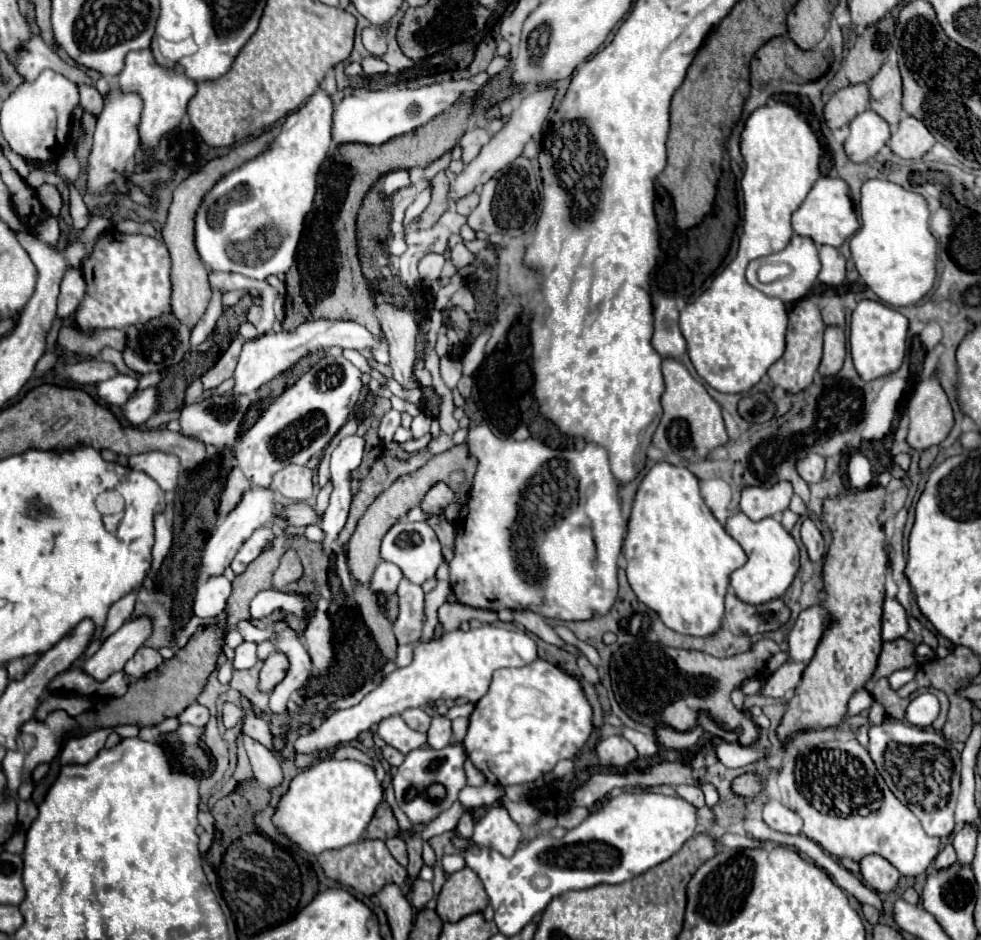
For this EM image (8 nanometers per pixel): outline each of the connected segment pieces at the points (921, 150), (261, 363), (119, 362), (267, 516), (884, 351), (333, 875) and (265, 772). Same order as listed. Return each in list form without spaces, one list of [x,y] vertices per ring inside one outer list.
[[[904,115],[896,131],[892,133],[888,147],[902,159],[922,159],[934,143],[936,139],[918,119]]]
[[[318,319],[312,323],[302,323],[294,333],[274,333],[262,335],[256,341],[246,341],[244,349],[240,353],[236,371],[234,371],[234,395],[250,395],[256,393],[264,383],[280,375],[282,371],[290,369],[302,355],[306,355],[308,349],[314,347],[328,347],[328,345],[340,345],[346,349],[368,349],[368,347],[380,347],[386,343],[386,339],[376,339],[366,327],[354,323],[354,321],[328,321],[328,319]]]
[[[104,349],[104,351],[98,355],[98,359],[100,359],[100,361],[106,361],[106,363],[112,363],[122,374],[133,376],[136,379],[140,379],[142,376],[126,367],[126,363],[124,363],[124,359],[122,359],[122,353],[116,351],[116,349]]]
[[[252,487],[250,491],[244,493],[242,501],[238,503],[238,507],[228,513],[224,519],[220,519],[216,531],[210,535],[210,539],[206,541],[204,549],[202,549],[202,563],[200,563],[200,575],[222,575],[226,567],[230,567],[234,555],[238,553],[238,549],[242,547],[242,543],[262,525],[272,523],[272,507],[274,507],[274,493],[272,489],[260,489],[260,487]]]
[[[860,301],[856,305],[850,323],[850,353],[856,371],[864,377],[864,381],[874,381],[900,369],[906,351],[906,333],[908,319],[902,313],[878,301]]]
[[[362,839],[358,843],[346,845],[336,851],[324,851],[322,855],[318,855],[318,863],[324,869],[324,875],[328,879],[340,883],[342,887],[350,887],[366,897],[376,895],[380,889],[384,889],[384,885],[390,885],[390,883],[402,885],[408,877],[406,869],[392,857],[392,853],[388,851],[382,839]]]
[[[242,733],[242,743],[244,743],[244,749],[248,751],[254,777],[260,783],[264,783],[266,787],[280,785],[282,783],[282,769],[280,769],[278,759],[274,757],[274,753],[244,733]]]

